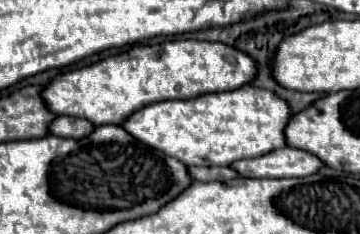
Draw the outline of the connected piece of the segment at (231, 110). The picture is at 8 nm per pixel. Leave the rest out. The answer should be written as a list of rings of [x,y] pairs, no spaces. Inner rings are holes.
[[[250,85],[224,93],[206,93],[184,101],[160,101],[146,105],[120,123],[134,139],[156,147],[184,165],[230,165],[238,159],[266,155],[284,147],[284,127],[292,117],[290,105],[278,95]]]

